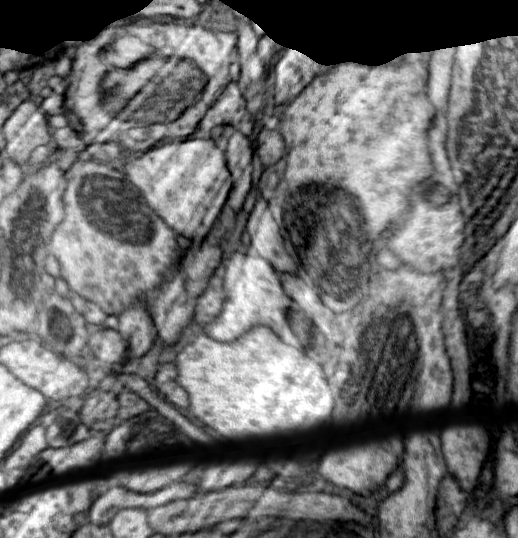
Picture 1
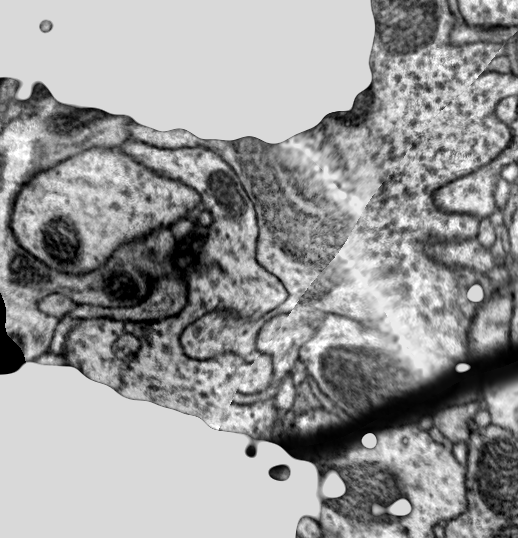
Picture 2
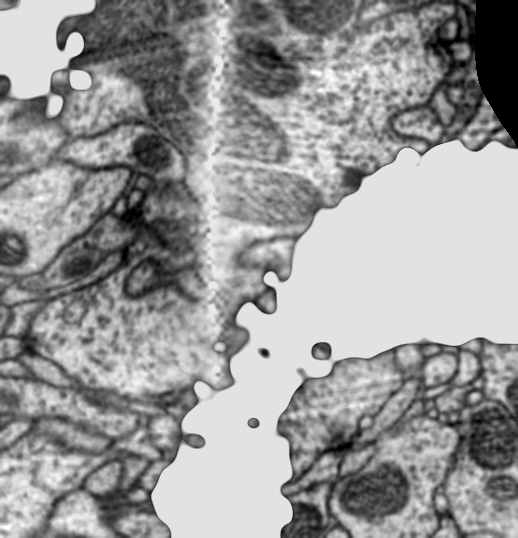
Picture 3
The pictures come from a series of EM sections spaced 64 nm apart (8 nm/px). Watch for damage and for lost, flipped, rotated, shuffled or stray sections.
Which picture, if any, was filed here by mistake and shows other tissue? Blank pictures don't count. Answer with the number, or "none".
1

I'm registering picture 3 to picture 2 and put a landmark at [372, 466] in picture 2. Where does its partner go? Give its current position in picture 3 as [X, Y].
[385, 463]

